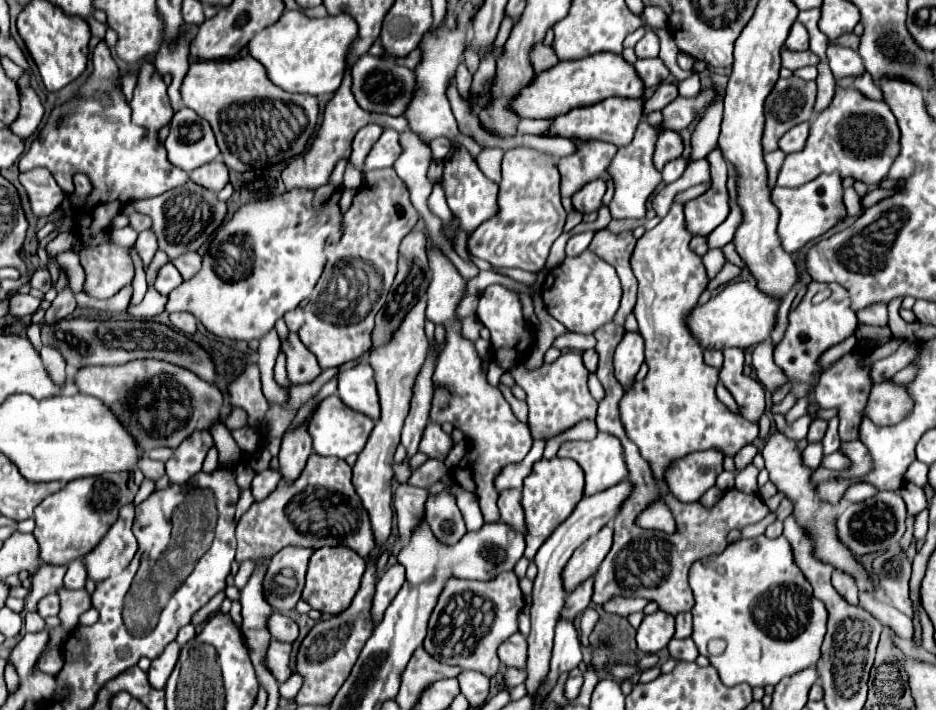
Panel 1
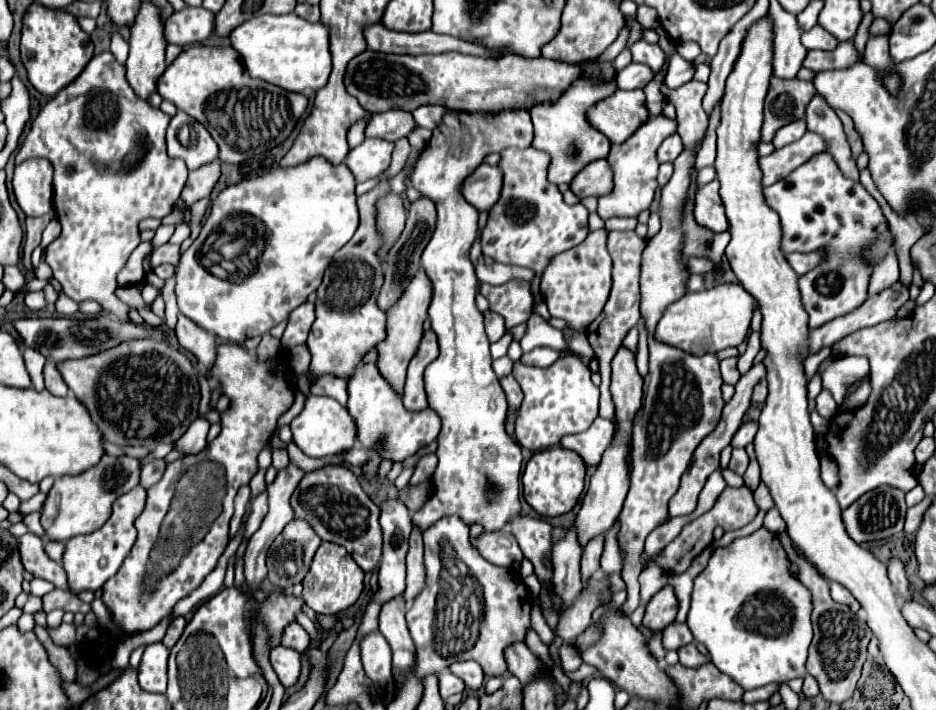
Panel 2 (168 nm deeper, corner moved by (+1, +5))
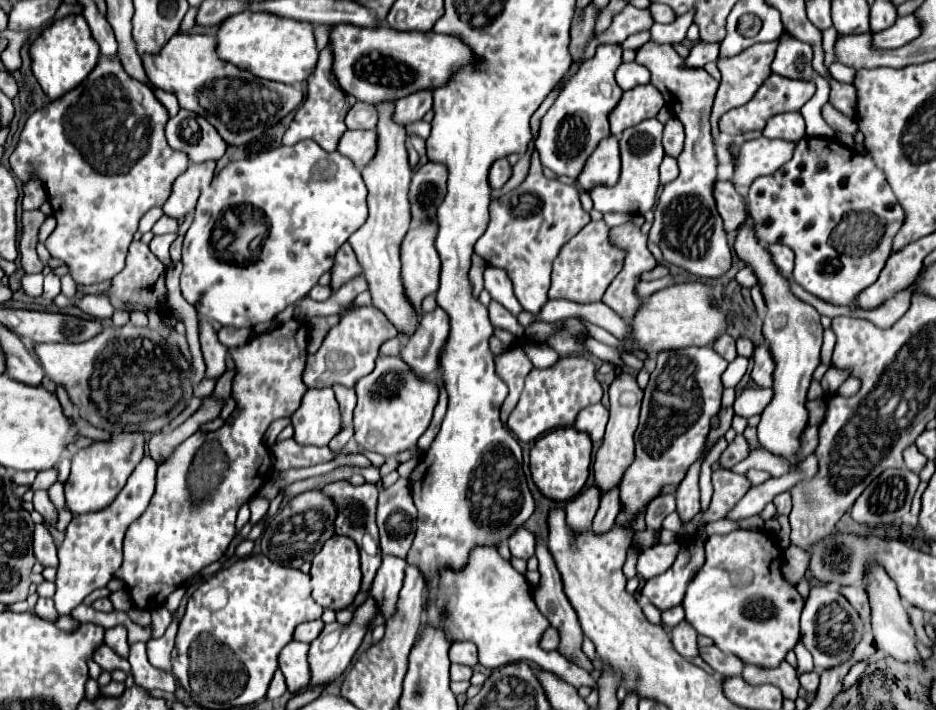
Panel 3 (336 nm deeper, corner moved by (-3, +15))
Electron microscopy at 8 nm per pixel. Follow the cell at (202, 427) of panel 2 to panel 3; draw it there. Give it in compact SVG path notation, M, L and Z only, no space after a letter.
M227 371L227 373L223 373L219 377L219 381L217 381L211 397L215 397L215 399L229 399L231 397L231 379L233 379L233 373L235 371Z

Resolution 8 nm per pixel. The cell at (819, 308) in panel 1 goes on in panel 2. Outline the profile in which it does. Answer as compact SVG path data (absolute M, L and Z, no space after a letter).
M829 153L813 155L813 159L809 159L809 163L803 163L803 167L797 167L797 171L791 171L785 179L773 183L771 187L765 187L763 195L765 203L781 217L783 251L825 251L825 259L817 265L817 269L813 269L813 273L805 273L803 277L799 277L799 291L803 307L809 313L809 327L821 327L823 323L847 315L859 305L863 305L863 301L867 299L867 287L873 273L873 265L867 263L865 251L881 237L881 231L887 229L887 219L875 197L859 181L847 179Z

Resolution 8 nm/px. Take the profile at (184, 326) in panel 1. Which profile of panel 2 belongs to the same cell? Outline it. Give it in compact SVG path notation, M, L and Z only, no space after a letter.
M179 315L175 335L177 335L179 345L183 349L187 349L189 353L193 353L205 369L213 367L213 359L217 357L217 341L211 333L207 333L205 329L195 325L185 315Z

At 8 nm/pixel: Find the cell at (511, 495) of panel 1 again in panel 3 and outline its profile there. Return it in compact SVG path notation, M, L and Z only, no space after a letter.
M537 537L537 549L535 549L535 557L539 559L539 573L541 573L541 581L539 585L535 587L533 591L533 597L535 597L535 603L539 607L539 611L551 621L551 627L557 627L559 633L561 633L561 645L559 645L559 653L565 655L565 657L571 657L577 665L581 665L585 671L591 671L591 661L581 653L581 641L583 641L583 633L581 633L581 627L579 627L579 621L577 621L577 613L573 609L573 605L569 603L565 591L563 591L563 581L561 581L561 573L557 571L557 565L555 565L555 559L547 547L547 543Z

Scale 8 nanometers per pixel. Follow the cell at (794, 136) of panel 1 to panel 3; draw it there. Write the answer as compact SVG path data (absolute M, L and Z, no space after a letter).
M781 113L767 121L763 135L769 139L787 139L797 141L805 137L805 121L801 113Z

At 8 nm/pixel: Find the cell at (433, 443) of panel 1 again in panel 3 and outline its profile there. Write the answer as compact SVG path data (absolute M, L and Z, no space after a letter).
M387 355L377 357L375 369L355 383L355 391L357 391L357 407L355 407L355 415L353 415L355 441L365 451L375 451L383 457L399 455L417 445L419 437L427 431L427 427L431 423L433 409L435 409L437 397L439 397L437 385L431 379L417 379L415 373L411 373L411 369L403 363L401 357L387 357Z

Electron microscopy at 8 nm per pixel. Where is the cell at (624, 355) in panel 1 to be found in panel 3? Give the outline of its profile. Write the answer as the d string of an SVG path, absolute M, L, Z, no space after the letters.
M621 371L609 387L609 399L611 399L611 419L607 425L603 445L599 447L599 451L595 455L595 465L593 465L593 469L595 469L595 483L593 485L597 485L597 489L601 489L601 495L619 487L627 467L633 463L633 455L635 455L633 435L635 435L635 429L639 423L643 389L637 385L637 379L631 373Z

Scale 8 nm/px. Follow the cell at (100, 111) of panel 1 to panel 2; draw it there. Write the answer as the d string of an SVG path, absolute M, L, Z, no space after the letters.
M105 51L105 53L95 55L95 57L89 61L89 65L83 69L83 73L81 73L71 85L67 85L63 91L59 91L59 93L39 111L39 115L33 119L31 129L29 129L29 133L27 133L27 137L25 137L25 141L23 141L21 149L19 149L19 153L17 153L17 157L15 157L15 165L23 163L23 161L29 159L29 157L45 157L45 159L51 161L51 165L53 165L53 169L55 169L55 173L53 173L53 209L55 209L57 221L61 223L63 231L61 231L61 235L47 247L47 259L45 259L45 261L51 265L53 277L61 283L63 293L65 293L67 297L71 297L73 301L87 301L87 299L97 301L105 311L113 313L113 315L115 315L119 321L123 321L123 323L131 321L131 319L129 319L129 309L131 309L131 307L125 305L123 301L119 301L119 299L115 297L115 289L117 289L117 279L115 279L115 277L117 277L117 273L125 267L125 263L127 263L129 255L133 253L133 249L139 245L139 221L141 221L141 219L147 219L147 217L163 219L165 215L169 215L171 209L173 209L173 203L179 199L181 189L183 189L183 185L185 185L185 181L187 181L187 167L185 167L185 161L183 161L183 159L171 159L171 157L167 155L167 151L165 151L165 129L167 129L167 125L169 125L169 119L171 119L171 117L165 115L161 109L155 109L155 107L151 107L147 101L137 99L135 91L129 87L129 83L127 83L127 79L125 79L125 67L123 67L121 63L117 63L117 59L115 59L109 51Z

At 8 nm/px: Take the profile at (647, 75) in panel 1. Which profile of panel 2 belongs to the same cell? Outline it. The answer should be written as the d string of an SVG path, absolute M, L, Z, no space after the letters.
M631 63L617 73L617 87L619 89L643 89L653 79L653 71L641 63Z

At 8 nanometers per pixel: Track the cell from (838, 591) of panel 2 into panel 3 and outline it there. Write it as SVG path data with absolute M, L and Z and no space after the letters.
M851 585L849 587L839 587L839 593L845 595L847 601L859 611L863 621L869 621L869 601L867 601L867 593L861 585L857 585L857 587L851 587Z

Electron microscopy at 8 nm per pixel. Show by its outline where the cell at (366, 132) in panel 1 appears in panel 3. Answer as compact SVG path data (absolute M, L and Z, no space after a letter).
M421 91L421 93L411 93L409 97L397 99L395 101L395 111L393 111L393 121L407 127L409 123L415 123L425 117L425 113L433 107L433 93L431 91Z

